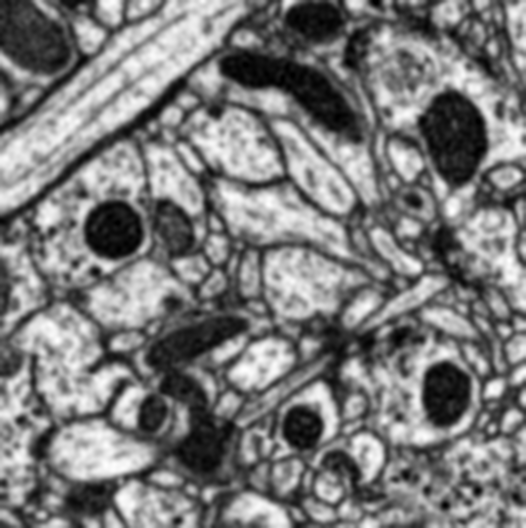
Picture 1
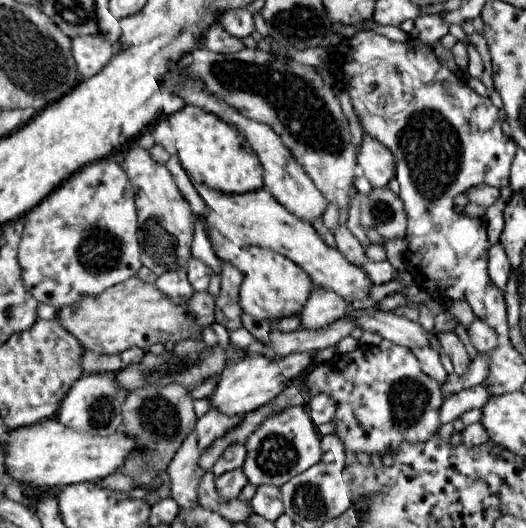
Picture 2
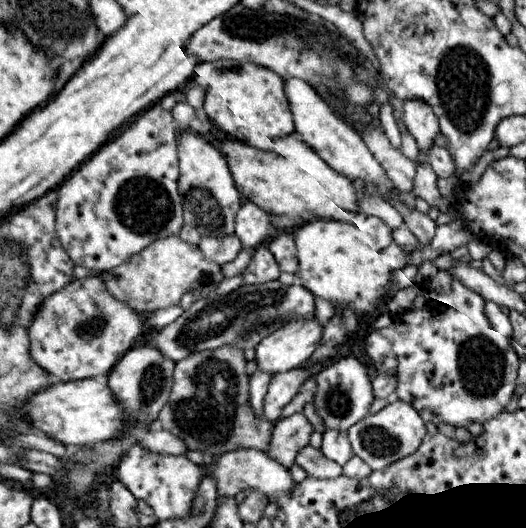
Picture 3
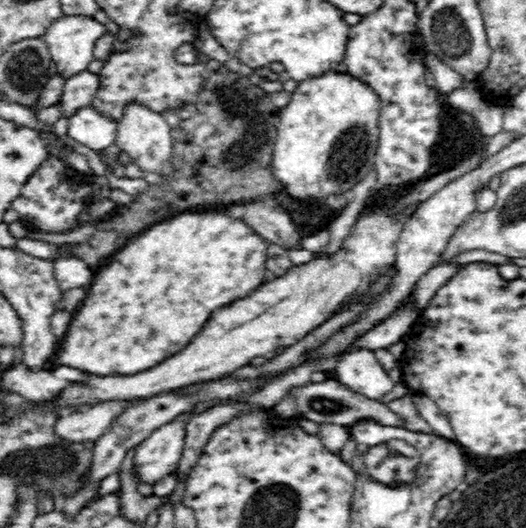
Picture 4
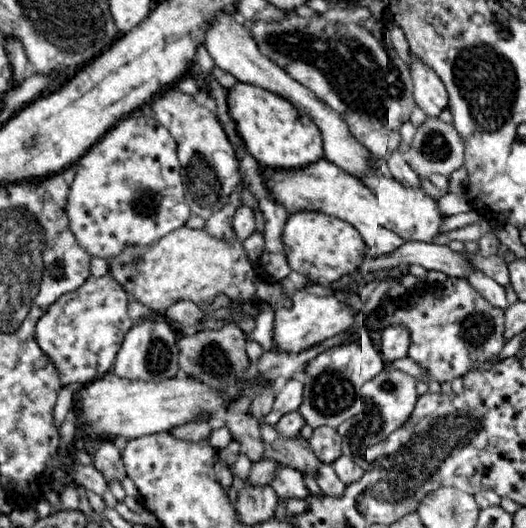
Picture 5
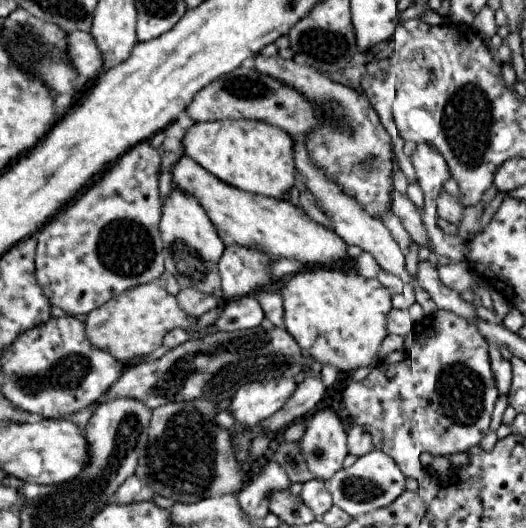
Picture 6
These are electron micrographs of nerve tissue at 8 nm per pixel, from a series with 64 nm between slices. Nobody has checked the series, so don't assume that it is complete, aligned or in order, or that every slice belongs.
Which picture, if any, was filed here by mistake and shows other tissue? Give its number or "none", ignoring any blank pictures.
4

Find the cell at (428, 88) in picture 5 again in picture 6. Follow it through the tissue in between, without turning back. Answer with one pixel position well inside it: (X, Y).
(431, 169)

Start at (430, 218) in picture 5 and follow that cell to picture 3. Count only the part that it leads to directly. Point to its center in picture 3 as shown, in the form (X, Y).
(306, 187)

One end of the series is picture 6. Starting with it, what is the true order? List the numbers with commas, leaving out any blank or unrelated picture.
6, 3, 1, 2, 5

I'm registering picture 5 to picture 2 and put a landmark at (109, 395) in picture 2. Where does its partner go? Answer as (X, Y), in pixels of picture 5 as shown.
(161, 347)

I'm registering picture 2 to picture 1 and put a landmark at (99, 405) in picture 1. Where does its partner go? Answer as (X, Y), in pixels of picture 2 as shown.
(44, 408)

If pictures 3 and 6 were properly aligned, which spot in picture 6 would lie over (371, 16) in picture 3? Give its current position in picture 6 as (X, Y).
(378, 81)

